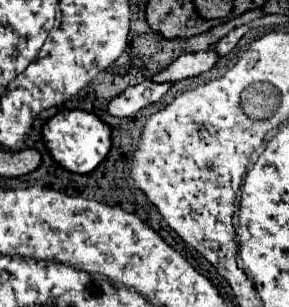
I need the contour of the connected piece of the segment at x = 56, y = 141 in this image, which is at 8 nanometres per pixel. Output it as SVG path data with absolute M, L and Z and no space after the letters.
M72 109L72 111L60 111L56 113L42 129L46 147L54 161L58 161L64 169L72 173L90 173L94 171L110 153L112 147L112 129L106 125L98 115L82 111L82 109Z

